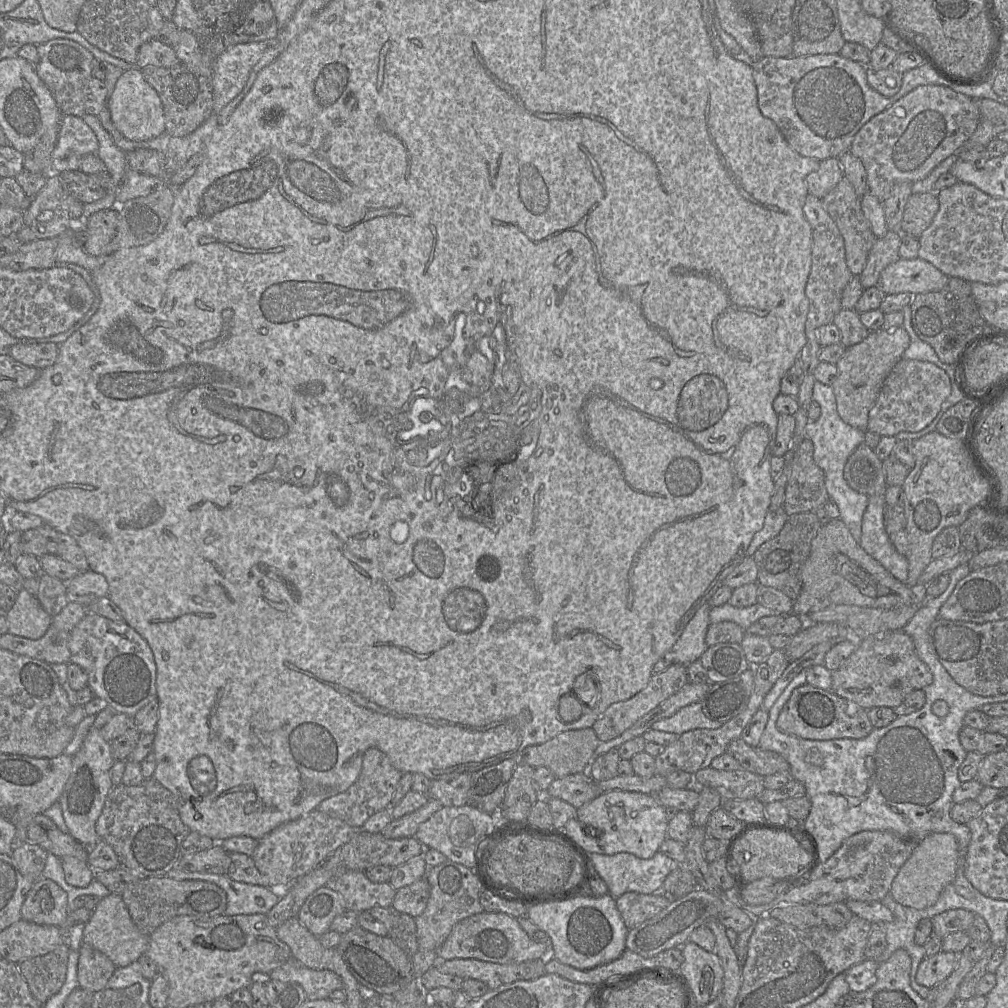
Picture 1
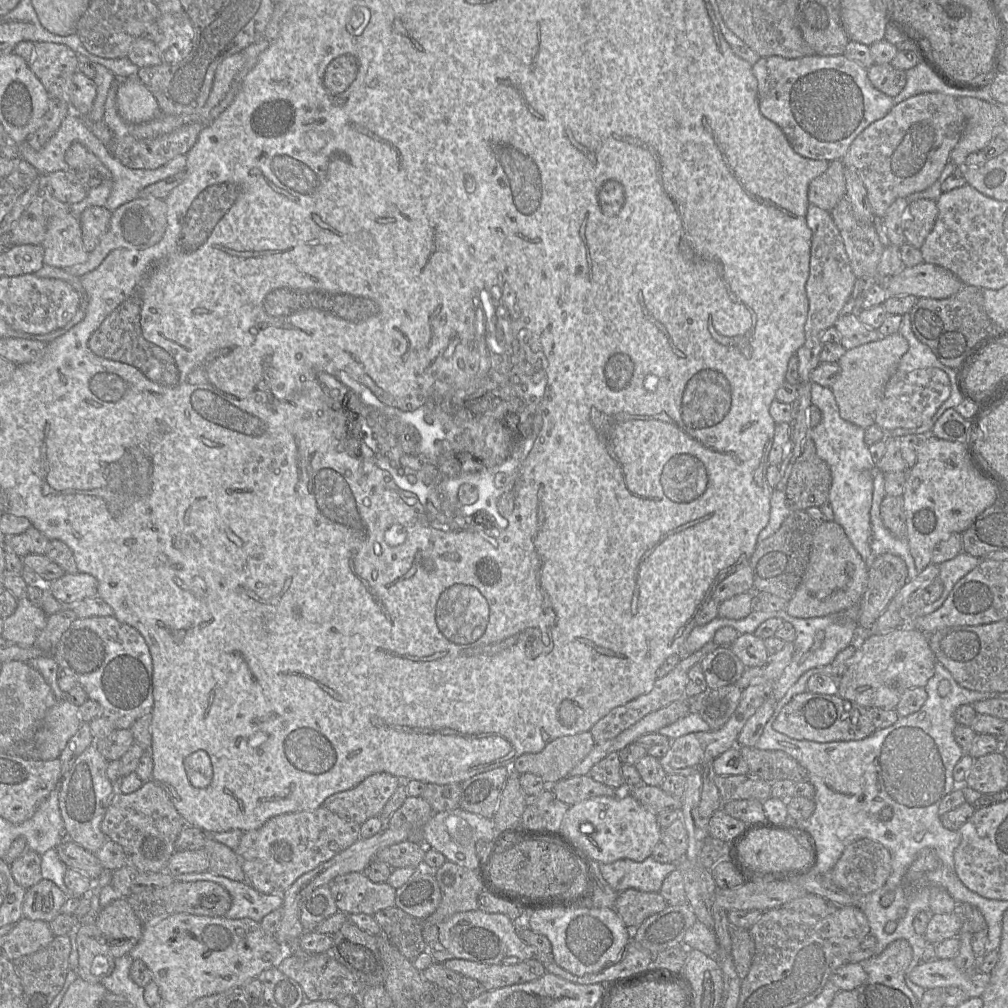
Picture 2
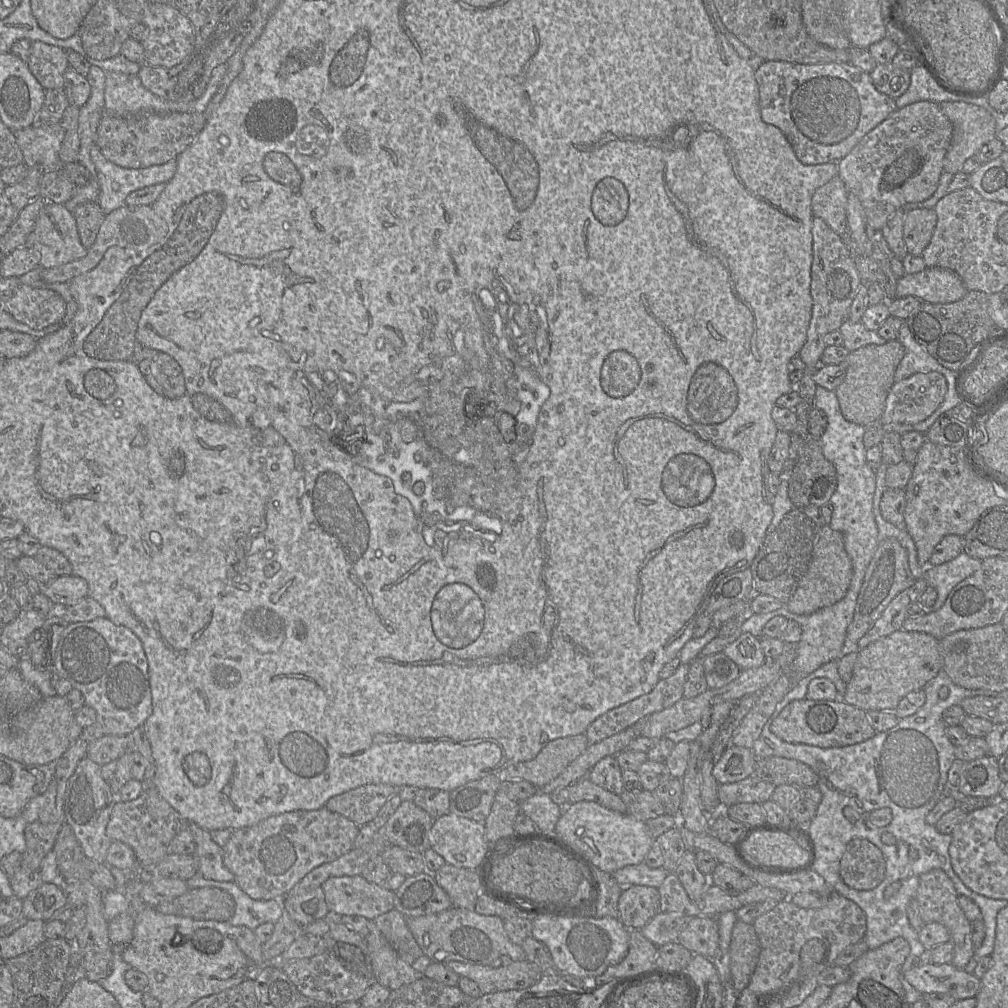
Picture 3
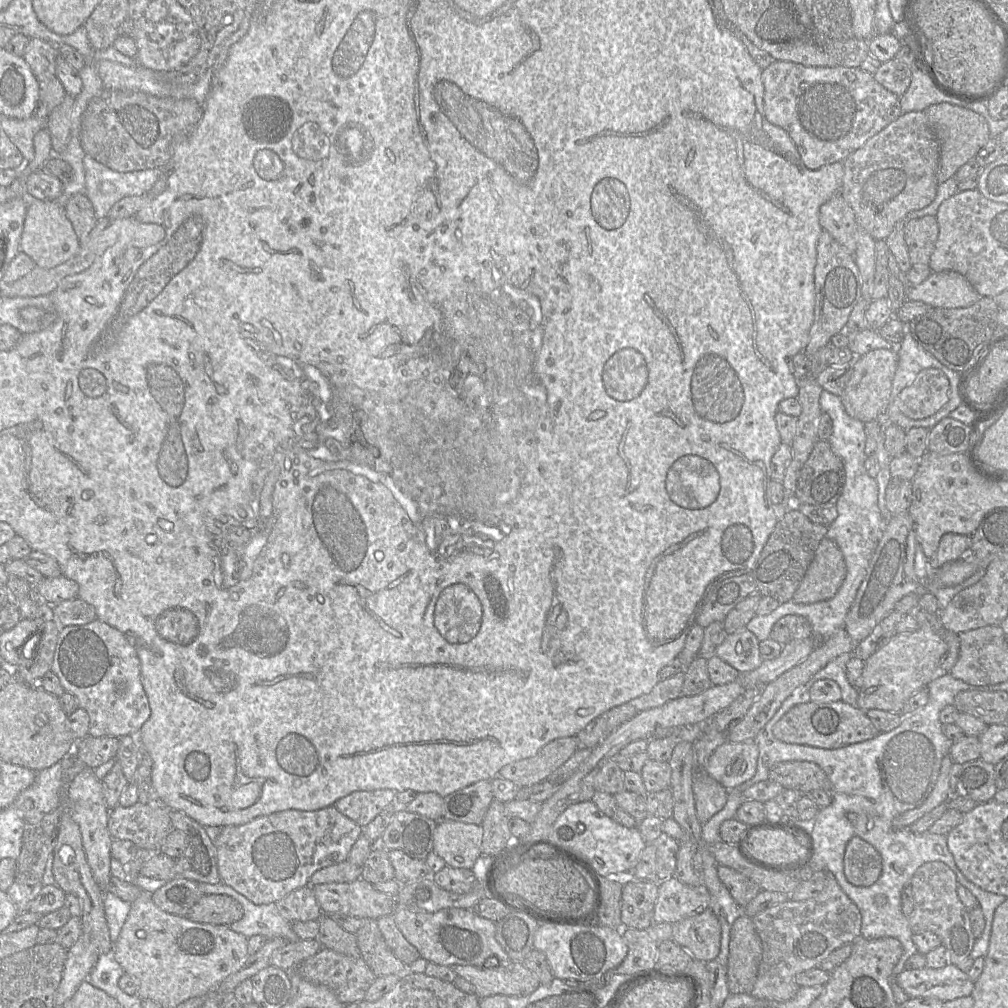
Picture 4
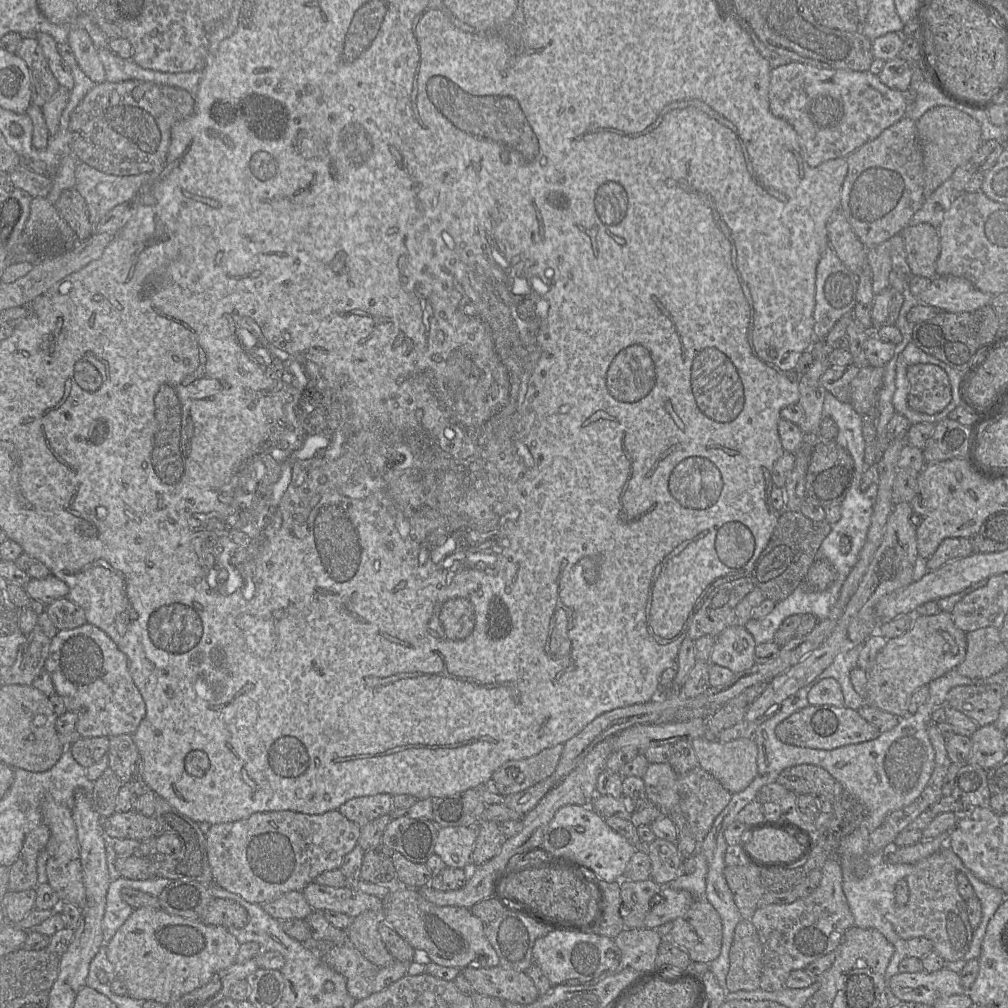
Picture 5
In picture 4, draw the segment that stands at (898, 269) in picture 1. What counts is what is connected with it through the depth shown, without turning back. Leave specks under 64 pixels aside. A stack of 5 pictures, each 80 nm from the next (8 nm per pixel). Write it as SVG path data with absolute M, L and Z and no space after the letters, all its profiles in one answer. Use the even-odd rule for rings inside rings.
M956 271L932 272L919 285L907 287L906 298L932 307L964 308L983 296L970 282Z

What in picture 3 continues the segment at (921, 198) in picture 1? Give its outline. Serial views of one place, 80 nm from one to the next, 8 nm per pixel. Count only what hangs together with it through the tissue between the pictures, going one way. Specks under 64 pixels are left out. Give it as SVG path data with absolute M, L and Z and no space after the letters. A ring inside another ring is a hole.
M917 208L907 212L903 236L909 254L922 256L931 241L937 220L934 208Z

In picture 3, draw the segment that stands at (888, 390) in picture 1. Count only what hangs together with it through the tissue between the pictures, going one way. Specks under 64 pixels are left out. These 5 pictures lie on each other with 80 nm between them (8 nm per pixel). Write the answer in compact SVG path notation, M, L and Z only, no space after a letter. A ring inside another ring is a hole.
M914 373L892 385L879 421L883 425L919 423L941 405L947 390L947 380L941 373Z

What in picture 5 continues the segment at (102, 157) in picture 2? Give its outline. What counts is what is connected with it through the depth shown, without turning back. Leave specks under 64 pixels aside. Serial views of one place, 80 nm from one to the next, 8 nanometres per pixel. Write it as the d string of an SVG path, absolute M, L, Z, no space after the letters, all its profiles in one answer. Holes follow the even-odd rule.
M79 162L75 170L76 184L74 188L83 196L83 198L86 201L89 221L92 224L92 232L93 232L93 225L96 225L101 220L101 218L111 209L113 209L119 204L129 203L138 193L142 185L149 179L149 177L150 173L147 172L138 175L126 175L126 176L106 174L89 166L86 163Z

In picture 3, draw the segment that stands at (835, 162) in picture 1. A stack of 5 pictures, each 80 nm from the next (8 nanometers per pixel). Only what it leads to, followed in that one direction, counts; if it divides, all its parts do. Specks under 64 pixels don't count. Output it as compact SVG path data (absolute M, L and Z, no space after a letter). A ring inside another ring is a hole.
M839 175L816 189L812 196L813 216L823 219L841 238L847 237L847 188Z

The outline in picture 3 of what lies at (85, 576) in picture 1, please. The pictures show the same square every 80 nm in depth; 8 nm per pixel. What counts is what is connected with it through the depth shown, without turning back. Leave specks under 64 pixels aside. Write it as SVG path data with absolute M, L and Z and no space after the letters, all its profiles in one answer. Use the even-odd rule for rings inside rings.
M61 576L56 577L46 585L42 585L40 592L56 607L65 607L88 596L88 583L79 576Z

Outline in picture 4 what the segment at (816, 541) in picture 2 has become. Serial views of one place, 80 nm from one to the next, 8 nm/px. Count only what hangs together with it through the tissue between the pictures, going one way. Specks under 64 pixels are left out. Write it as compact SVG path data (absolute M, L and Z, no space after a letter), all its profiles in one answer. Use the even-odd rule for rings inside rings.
M824 537L792 601L813 604L835 596L846 576L846 564L837 544Z

